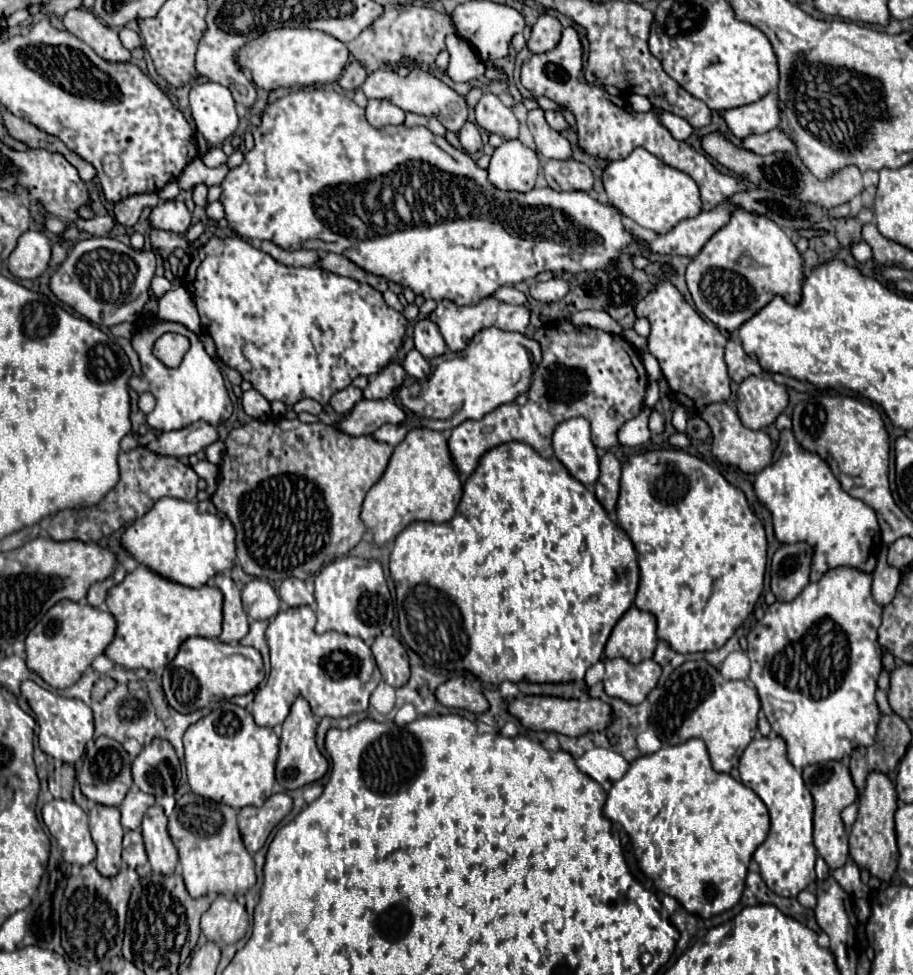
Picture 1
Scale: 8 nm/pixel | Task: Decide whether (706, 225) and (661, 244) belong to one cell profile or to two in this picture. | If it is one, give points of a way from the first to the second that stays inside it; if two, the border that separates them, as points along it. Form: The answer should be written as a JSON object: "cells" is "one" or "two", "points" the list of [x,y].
{"cells":"one","points":[[688,226]]}

